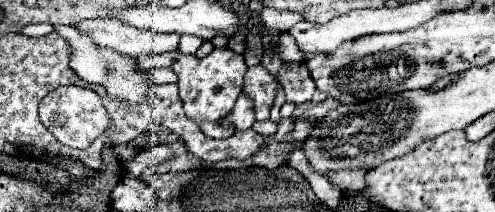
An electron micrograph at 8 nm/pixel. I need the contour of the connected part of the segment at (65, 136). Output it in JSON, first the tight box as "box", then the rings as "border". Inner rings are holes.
{"box":[39,86,109,149],"border":[[[59,86],[51,90],[41,100],[39,116],[45,128],[51,130],[59,142],[75,149],[87,148],[97,136],[101,136],[109,128],[109,116],[101,104],[99,94],[87,88],[79,88],[79,86]]]}

